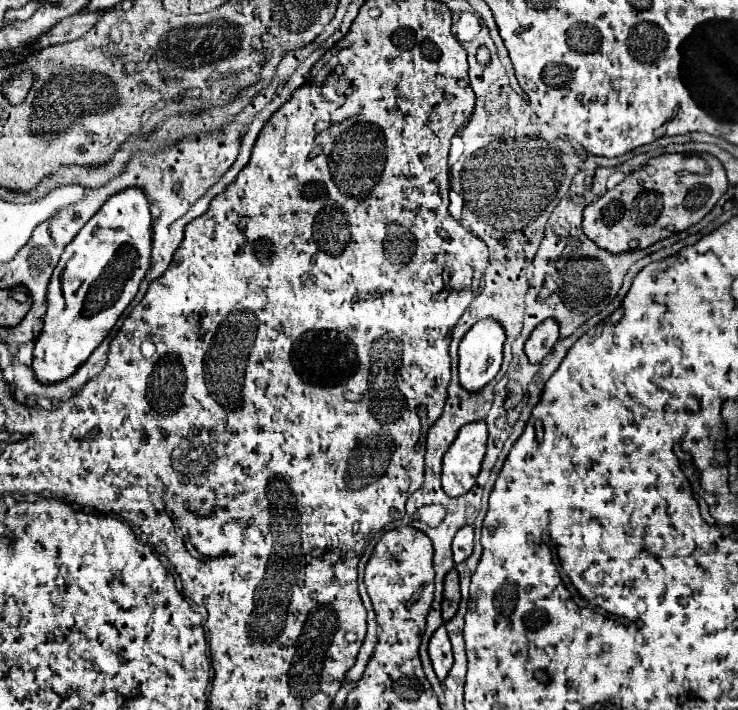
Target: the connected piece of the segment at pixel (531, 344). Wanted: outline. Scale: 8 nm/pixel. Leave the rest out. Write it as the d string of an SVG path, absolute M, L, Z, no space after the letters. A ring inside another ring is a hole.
M555 320L541 322L525 342L525 354L531 364L541 364L547 354L551 354L553 344L559 338L559 326Z

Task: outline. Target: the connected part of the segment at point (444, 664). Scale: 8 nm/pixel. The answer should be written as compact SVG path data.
M445 626L437 628L435 634L429 640L429 656L433 662L433 670L439 680L445 680L453 666L453 652L451 652L451 642L447 638Z

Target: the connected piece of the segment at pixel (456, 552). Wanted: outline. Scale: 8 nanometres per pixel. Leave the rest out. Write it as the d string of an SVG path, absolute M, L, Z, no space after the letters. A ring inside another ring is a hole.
M465 526L453 538L453 560L455 560L455 564L467 560L471 556L471 552L473 552L473 528Z

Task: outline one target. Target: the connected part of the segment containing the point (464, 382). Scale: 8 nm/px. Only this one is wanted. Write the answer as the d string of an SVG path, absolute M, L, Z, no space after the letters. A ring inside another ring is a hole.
M495 320L477 322L459 344L459 382L467 392L479 392L501 368L505 332Z

